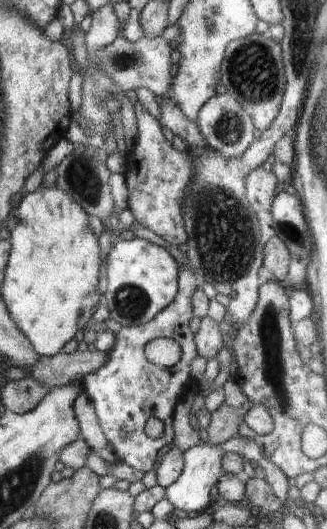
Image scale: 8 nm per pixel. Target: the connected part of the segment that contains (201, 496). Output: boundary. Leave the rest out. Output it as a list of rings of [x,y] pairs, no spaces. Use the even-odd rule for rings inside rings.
[[[206,440],[201,444],[194,445],[183,452],[184,466],[177,481],[166,488],[165,499],[174,508],[181,509],[185,513],[199,513],[204,510],[211,501],[211,489],[216,485],[218,479],[224,473],[222,469],[222,457],[225,452],[221,445],[207,443]]]

